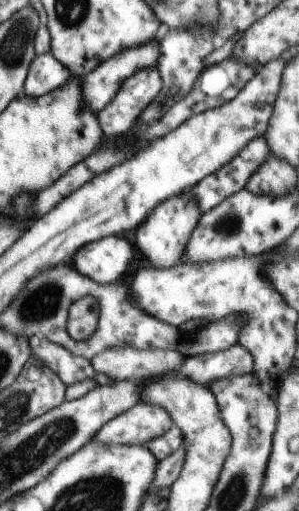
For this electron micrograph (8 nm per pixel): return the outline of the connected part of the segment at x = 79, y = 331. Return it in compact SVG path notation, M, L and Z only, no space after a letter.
M92 296L73 302L69 316L69 334L78 341L90 338L97 329L100 312L98 301Z

